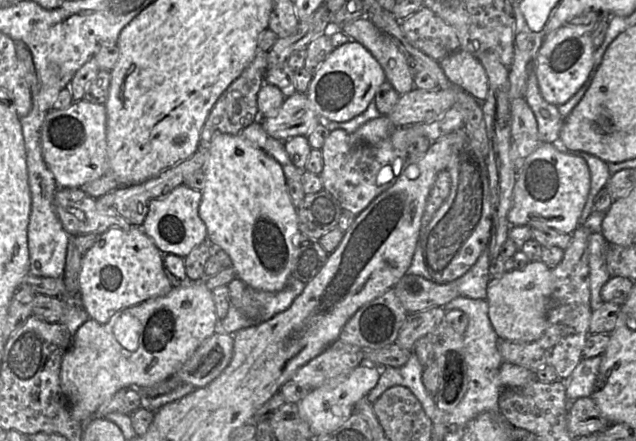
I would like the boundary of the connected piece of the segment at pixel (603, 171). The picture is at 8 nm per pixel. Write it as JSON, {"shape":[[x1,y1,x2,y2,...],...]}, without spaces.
{"shape":[[558,139,553,142,553,145,561,152,582,157,589,167,590,171,590,191,587,197,586,204,580,216,580,225,583,224,588,216,593,212,593,202,597,193,601,188,605,187,611,174,608,164,598,157,585,153,583,151,570,151,563,142]]}

